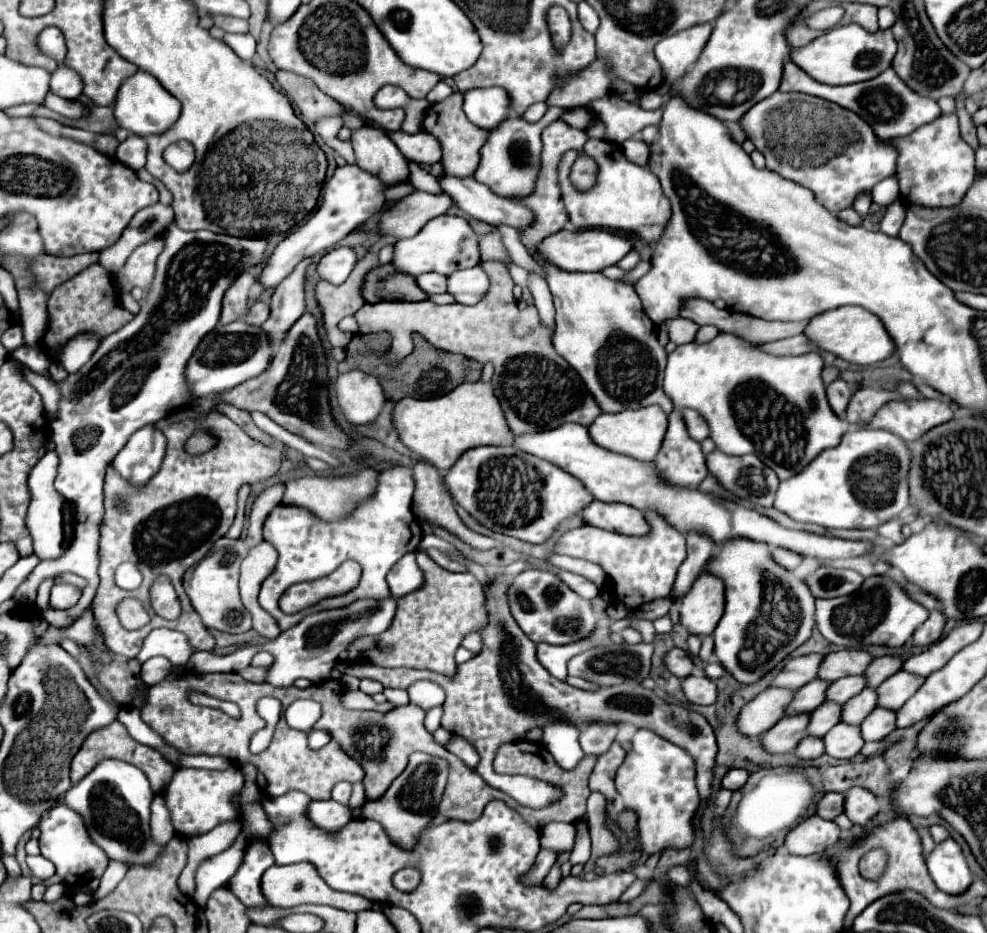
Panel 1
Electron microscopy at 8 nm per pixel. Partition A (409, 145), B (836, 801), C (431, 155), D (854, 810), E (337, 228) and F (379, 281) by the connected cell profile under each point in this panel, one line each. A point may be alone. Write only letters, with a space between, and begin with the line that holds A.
A C
B
D
E
F

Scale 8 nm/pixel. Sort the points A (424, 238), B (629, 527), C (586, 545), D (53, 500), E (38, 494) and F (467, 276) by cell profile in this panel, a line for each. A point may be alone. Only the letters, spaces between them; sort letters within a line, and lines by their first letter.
A
B
C
D E
F

